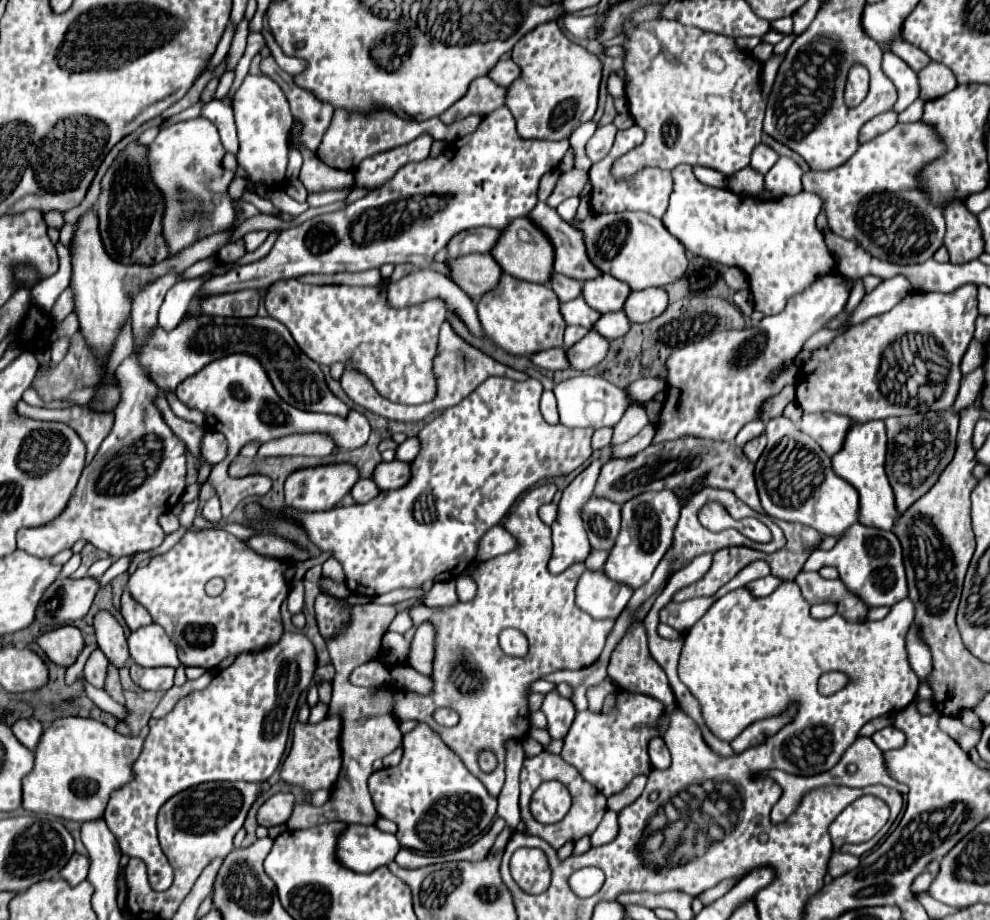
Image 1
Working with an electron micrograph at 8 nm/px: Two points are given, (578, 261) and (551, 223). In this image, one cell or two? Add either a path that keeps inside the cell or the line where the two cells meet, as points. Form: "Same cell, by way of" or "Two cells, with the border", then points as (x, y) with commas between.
Same cell, by way of (556, 234)

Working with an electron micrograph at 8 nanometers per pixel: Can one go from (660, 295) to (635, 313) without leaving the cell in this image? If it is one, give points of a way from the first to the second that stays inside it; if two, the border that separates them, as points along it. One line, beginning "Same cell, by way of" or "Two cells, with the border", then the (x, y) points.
Same cell, by way of (640, 304)

